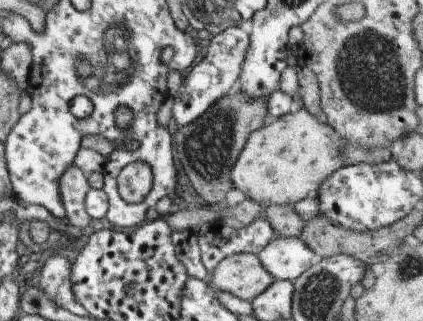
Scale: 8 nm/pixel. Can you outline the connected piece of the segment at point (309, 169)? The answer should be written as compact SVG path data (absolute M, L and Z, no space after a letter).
M306 108L299 109L252 132L231 170L234 188L246 191L251 200L268 208L292 205L315 195L321 184L344 166L341 148L346 140Z

